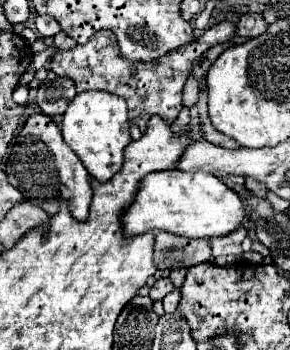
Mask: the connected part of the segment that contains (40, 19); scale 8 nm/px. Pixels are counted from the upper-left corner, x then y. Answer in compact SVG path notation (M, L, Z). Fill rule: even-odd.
M36 16L34 24L36 24L36 32L38 32L40 38L52 38L52 36L56 36L60 32L58 22L54 18L50 18L50 16Z

